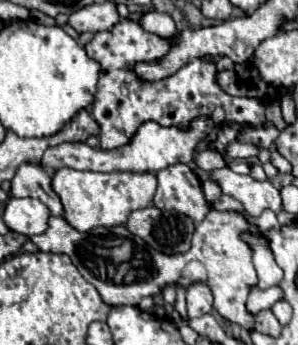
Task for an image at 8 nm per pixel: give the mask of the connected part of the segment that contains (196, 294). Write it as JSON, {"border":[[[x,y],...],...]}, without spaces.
{"border":[[[193,284],[187,288],[187,316],[197,318],[213,310],[213,294],[207,284]]]}

